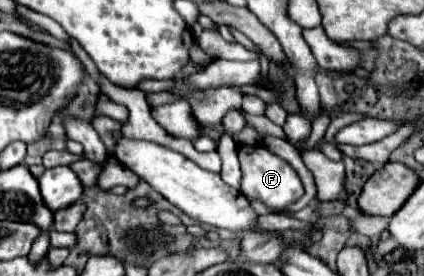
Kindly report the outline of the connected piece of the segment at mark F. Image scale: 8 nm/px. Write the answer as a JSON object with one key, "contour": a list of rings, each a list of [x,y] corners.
{"contour":[[[261,144],[253,146],[253,148],[241,146],[239,148],[239,162],[241,162],[241,172],[243,172],[241,188],[239,188],[241,194],[267,204],[273,212],[285,212],[291,204],[295,204],[305,194],[297,172],[283,158],[271,154]]]}

